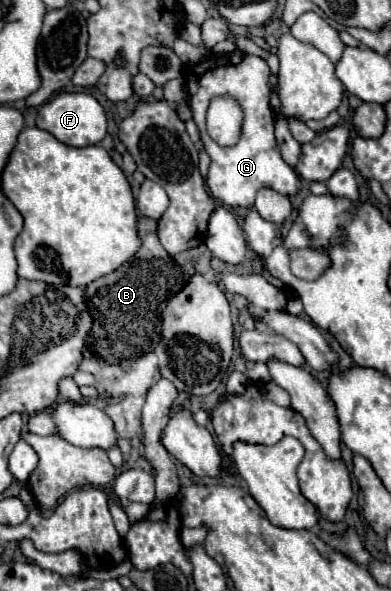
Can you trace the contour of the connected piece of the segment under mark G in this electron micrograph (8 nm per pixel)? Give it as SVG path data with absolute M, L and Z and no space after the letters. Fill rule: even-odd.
M209 56L199 60L197 64L189 64L185 70L185 84L189 96L189 108L193 112L193 120L199 126L201 140L205 144L205 152L211 158L207 172L207 186L211 194L227 206L243 206L249 208L255 202L255 194L259 188L273 188L281 194L295 194L299 190L299 176L295 170L281 158L279 146L273 136L273 110L269 106L269 66L259 56L241 56L239 66L231 64L229 56ZM215 96L231 96L243 110L241 136L233 146L219 146L207 134L207 110Z

